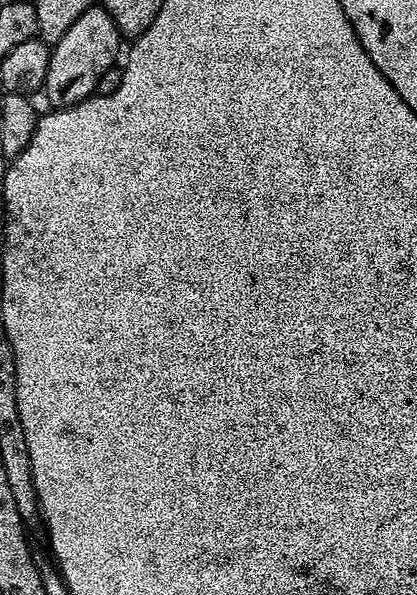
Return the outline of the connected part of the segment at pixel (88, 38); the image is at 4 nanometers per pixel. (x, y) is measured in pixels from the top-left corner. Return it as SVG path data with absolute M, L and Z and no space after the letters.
M97 6L86 10L86 14L81 14L74 26L70 26L70 30L66 30L66 34L62 34L62 38L51 45L52 57L42 89L43 95L48 95L48 100L52 103L49 105L53 109L69 108L93 95L99 79L117 63L120 43L122 37L118 26L114 26L114 18L110 18L104 8Z

